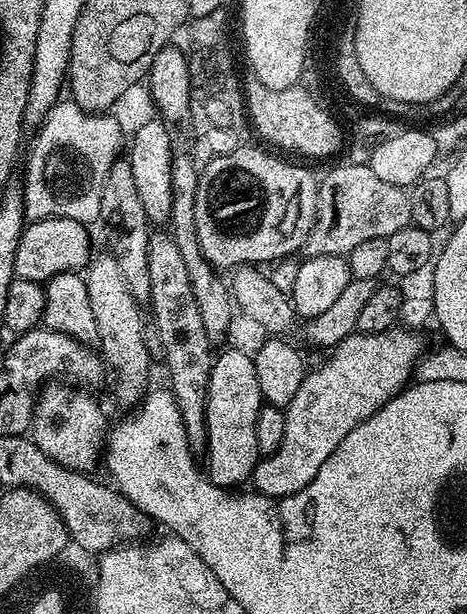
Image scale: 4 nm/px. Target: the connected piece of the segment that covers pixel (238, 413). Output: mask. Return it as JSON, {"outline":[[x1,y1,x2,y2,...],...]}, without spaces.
{"outline":[[241,349,218,352,213,359,211,379,205,392,205,426,207,427,207,476,212,485,232,490,250,480,259,460,255,429,262,407,259,379,255,376,252,356]]}

